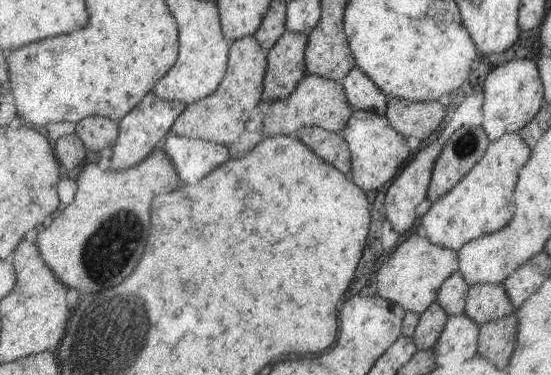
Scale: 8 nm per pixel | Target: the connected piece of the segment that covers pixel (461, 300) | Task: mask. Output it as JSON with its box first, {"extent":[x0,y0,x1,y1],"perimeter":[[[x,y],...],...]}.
{"extent":[435,272,468,316],"perimeter":[[[453,272],[437,290],[435,303],[443,309],[447,316],[458,316],[464,313],[468,285],[461,274]]]}

